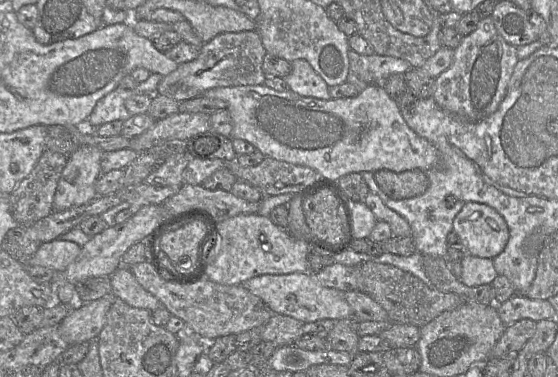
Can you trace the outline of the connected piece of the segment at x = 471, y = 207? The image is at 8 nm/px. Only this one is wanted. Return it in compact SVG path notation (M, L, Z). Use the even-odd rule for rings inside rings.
M465 202L453 220L467 254L494 258L507 245L509 228L503 216L493 207L480 202Z

